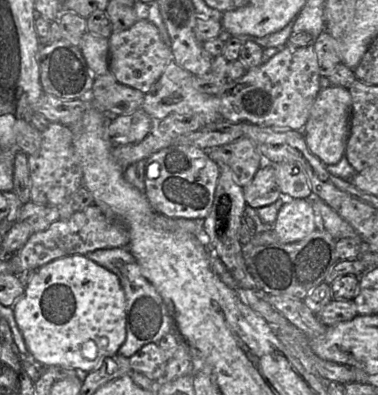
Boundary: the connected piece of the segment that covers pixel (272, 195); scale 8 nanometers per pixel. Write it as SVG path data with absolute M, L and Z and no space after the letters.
M266 161L243 191L246 203L254 209L275 203L282 194L274 170Z

